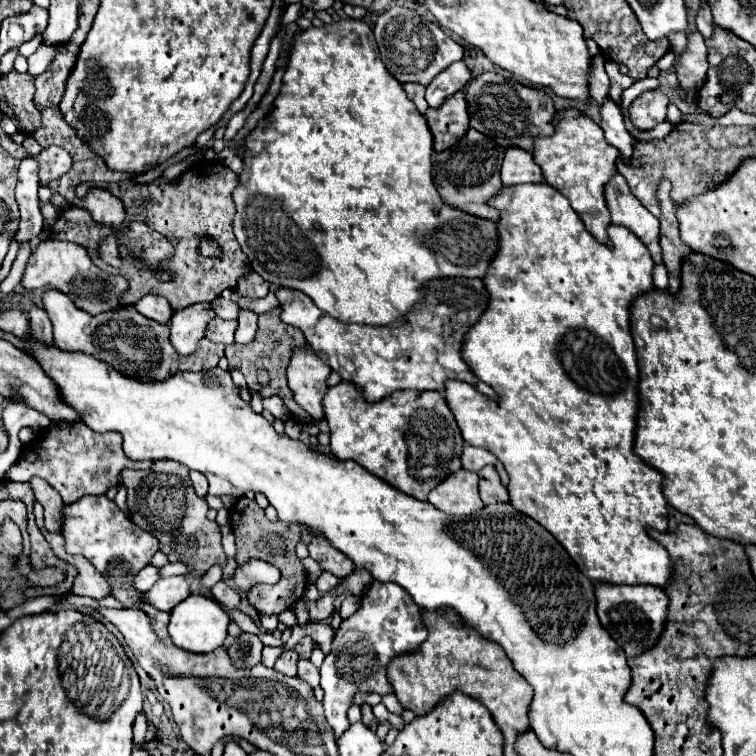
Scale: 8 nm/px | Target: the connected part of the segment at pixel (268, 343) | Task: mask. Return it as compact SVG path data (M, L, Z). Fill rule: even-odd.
M280 308L276 310L270 310L266 314L260 314L260 320L258 320L258 332L256 332L256 338L252 340L252 344L236 344L236 346L226 346L226 358L228 358L228 366L230 370L240 370L248 382L250 388L258 390L260 396L280 396L284 400L284 404L288 406L290 414L298 420L298 422L306 422L306 412L294 402L292 398L292 390L288 388L286 384L286 366L294 354L296 348L304 348L308 346L304 336L294 328L294 326L288 326L288 324L282 324L280 320ZM258 368L266 368L268 374L270 374L270 384L268 386L258 386L256 382L256 370Z

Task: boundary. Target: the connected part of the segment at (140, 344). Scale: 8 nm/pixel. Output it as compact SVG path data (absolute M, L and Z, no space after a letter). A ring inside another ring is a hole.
M48 290L44 292L44 310L48 312L54 328L54 344L60 350L92 354L104 360L106 364L110 364L112 368L118 368L118 372L128 378L168 380L168 376L174 376L176 372L182 372L186 368L194 372L210 370L225 355L225 345L202 338L198 342L196 352L192 352L190 356L180 356L170 344L170 328L166 324L152 322L150 318L142 316L140 312L128 306L92 316L76 308L66 294L58 290ZM186 358L188 358L188 364L186 364Z

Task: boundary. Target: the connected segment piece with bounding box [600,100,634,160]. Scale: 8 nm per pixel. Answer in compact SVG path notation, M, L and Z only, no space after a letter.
M604 100L604 104L600 106L600 128L604 130L606 142L618 148L624 160L630 160L634 138L628 134L622 122L622 112L612 100Z

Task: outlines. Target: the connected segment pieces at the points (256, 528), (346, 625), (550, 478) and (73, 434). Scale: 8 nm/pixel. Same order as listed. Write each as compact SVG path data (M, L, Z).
M242 496L236 500L236 504L230 508L232 516L230 516L230 524L236 536L236 546L238 546L238 554L236 554L236 562L244 564L250 558L256 560L264 560L274 564L276 568L280 568L282 578L278 584L268 586L268 584L258 584L250 590L248 594L248 604L258 612L258 614L280 614L284 610L290 610L302 596L306 590L306 574L304 568L300 564L300 558L296 556L294 548L300 542L300 526L298 524L284 524L280 520L270 522L264 516L264 510L250 498Z
M372 582L370 590L360 602L360 608L346 620L342 620L340 630L332 642L332 654L326 656L322 672L324 688L324 716L330 724L336 740L350 728L346 710L352 704L356 692L376 692L380 696L392 692L386 678L386 668L390 660L402 652L416 650L428 638L428 630L422 624L420 608L416 608L412 596L396 584Z
M540 182L540 184L520 184L520 186L504 186L500 192L488 200L492 208L500 212L500 220L496 222L498 228L498 252L488 266L488 272L484 274L484 286L488 288L490 300L488 300L488 310L484 310L484 316L468 330L464 336L464 344L460 346L460 354L464 356L464 362L468 364L470 372L474 372L482 382L494 388L498 394L498 402L486 398L484 394L476 392L466 382L460 380L448 380L444 388L444 398L448 400L448 408L452 410L456 424L462 432L462 438L470 446L480 446L490 450L506 468L510 476L508 492L510 492L510 504L524 512L526 516L534 518L540 522L572 556L572 560L578 564L580 572L588 576L592 582L610 582L610 584L652 584L652 586L664 586L672 580L672 568L668 560L668 552L664 552L664 546L654 542L648 536L646 528L656 528L660 532L668 530L668 518L666 518L666 498L662 494L662 474L644 464L636 454L634 454L634 430L636 430L636 414L638 414L638 362L636 362L636 352L634 352L634 340L630 334L630 306L632 300L638 294L652 290L652 268L654 262L650 258L648 248L632 236L626 228L608 226L608 238L610 244L598 242L590 232L586 232L582 220L578 214L572 210L570 202L550 184Z
M62 424L52 426L32 444L22 448L20 460L6 472L6 480L28 482L32 476L44 478L66 504L80 500L88 494L106 494L120 482L124 468L136 468L136 462L128 460L122 450L122 436L118 432L96 434L86 424Z

